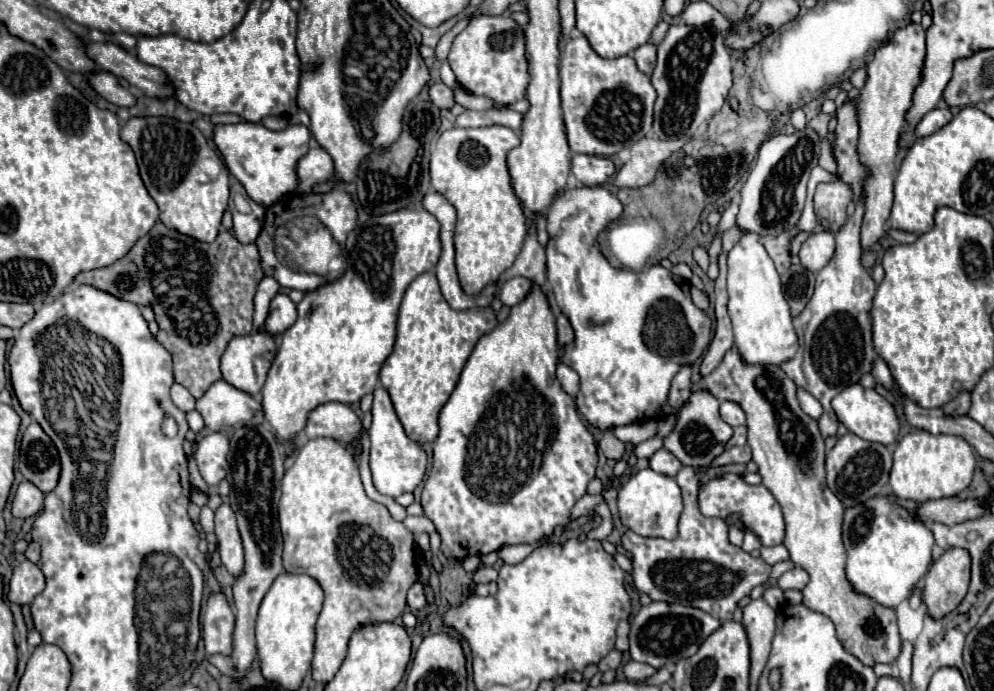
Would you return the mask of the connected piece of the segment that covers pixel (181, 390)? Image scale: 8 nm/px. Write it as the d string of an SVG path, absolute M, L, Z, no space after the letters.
M174 383L172 389L170 389L170 397L172 397L174 405L176 405L178 409L182 409L184 413L188 413L188 411L194 409L194 401L196 401L196 399L190 395L190 391L188 391L184 385Z

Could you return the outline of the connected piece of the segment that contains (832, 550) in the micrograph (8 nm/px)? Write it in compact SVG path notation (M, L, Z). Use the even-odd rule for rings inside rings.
M732 349L708 377L702 377L692 387L692 391L700 389L712 393L718 401L734 401L746 411L752 461L758 465L762 485L774 495L784 513L784 547L794 565L810 575L808 585L802 589L802 603L830 617L844 649L864 665L892 663L900 655L902 645L896 611L880 607L874 599L860 595L846 579L846 549L842 545L844 507L826 483L824 437L820 435L816 419L800 409L792 379L776 365L748 365Z

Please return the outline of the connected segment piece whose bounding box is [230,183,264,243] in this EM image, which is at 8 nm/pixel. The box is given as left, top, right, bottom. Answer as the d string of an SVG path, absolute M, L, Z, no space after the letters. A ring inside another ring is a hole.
M234 183L230 187L230 193L232 193L232 199L230 199L230 209L232 209L232 219L234 219L234 235L240 243L254 243L260 229L262 229L262 219L264 219L264 207L260 207L258 203L250 201L248 199L248 207L250 207L250 213L242 213L236 209L234 205L234 197L236 197L236 191L244 191L244 187L240 183Z

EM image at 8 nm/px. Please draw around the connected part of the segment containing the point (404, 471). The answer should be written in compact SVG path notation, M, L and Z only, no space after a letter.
M376 387L374 389L374 403L372 403L372 427L370 427L370 469L372 469L372 477L374 477L374 487L382 493L382 495L390 495L390 497L398 497L406 491L414 491L424 475L426 475L426 463L428 463L428 455L426 451L412 439L408 439L396 411L394 405L390 401L390 395L384 387Z

